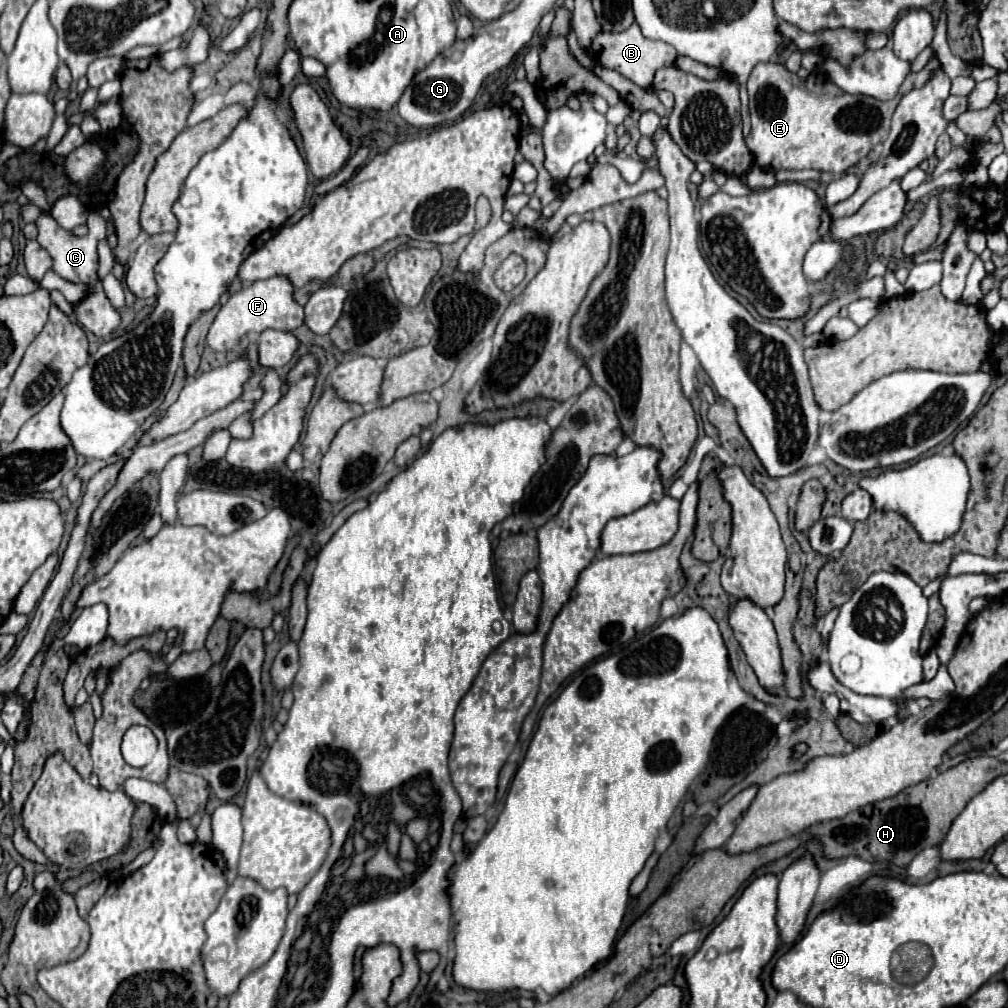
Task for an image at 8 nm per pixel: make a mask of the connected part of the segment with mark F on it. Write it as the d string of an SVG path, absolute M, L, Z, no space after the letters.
M271 277L255 281L247 287L241 287L235 295L229 297L229 301L221 307L217 313L209 335L207 345L213 351L227 353L235 349L243 335L247 333L263 333L265 329L281 329L281 331L293 331L303 325L303 307L293 301L293 285L285 277Z

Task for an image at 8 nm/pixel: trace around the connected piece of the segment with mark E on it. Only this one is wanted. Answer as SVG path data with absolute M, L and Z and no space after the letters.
M933 57L923 71L907 75L897 99L879 101L865 95L849 95L831 81L823 81L823 77L819 81L819 75L801 81L779 63L757 63L747 81L751 109L751 133L745 137L747 149L753 153L755 163L769 171L817 169L845 173L849 167L857 165L871 147L887 139L891 115L899 99L911 89L925 85L937 65L939 61Z

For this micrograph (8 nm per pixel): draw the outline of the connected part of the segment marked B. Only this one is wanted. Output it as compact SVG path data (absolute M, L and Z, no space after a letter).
M633 23L627 31L621 31L621 33L599 33L595 39L593 39L593 45L591 45L591 55L597 59L597 63L609 67L609 69L615 69L619 71L621 75L625 75L627 79L631 79L633 83L637 83L639 87L651 87L651 79L655 75L655 71L659 67L667 67L667 65L673 65L675 63L675 57L677 57L677 51L665 43L665 41L653 41L653 39L647 39L641 31L639 31L639 25Z

